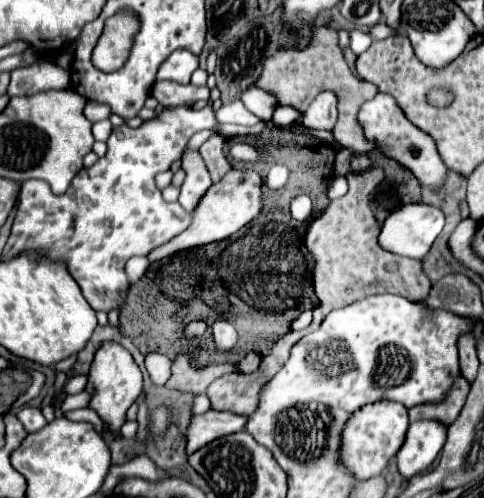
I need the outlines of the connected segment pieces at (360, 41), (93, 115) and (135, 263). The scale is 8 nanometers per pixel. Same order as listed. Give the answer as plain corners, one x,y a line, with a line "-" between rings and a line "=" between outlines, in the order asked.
351,30
349,32
349,48
355,54
365,52
365,48
369,48
369,46
371,46
371,38
365,32
361,32
361,30
=
87,100
83,114
87,116
87,120
89,120
89,122
101,122
101,120
109,120
113,112
111,112
111,108
109,108
109,106
105,106
105,104
101,104
101,102
=
133,256
133,258
127,262
127,266
125,266
127,276
129,276
129,282
135,284
135,282
145,274
147,268
149,268
149,260
147,260
147,258
143,258
143,256

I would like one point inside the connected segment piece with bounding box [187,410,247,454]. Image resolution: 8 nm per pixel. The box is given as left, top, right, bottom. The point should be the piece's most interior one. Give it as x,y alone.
203,429

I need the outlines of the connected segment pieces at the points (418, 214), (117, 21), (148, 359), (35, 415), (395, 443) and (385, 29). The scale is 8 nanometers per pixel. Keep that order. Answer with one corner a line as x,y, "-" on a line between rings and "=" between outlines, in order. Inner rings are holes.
397,210
385,218
379,244
393,254
421,260
441,234
443,224
441,210
=
119,12
105,20
103,34
93,50
93,64
103,72
121,68
129,56
133,36
139,30
139,20
131,12
=
151,352
145,356
145,368
155,386
165,386
171,376
171,360
159,352
=
31,406
21,408
21,410
17,412
17,418
19,418
19,422
23,424
23,428
25,428
27,432
37,432
37,430
41,430
41,428
47,424
47,420
45,420
45,416
41,414
41,410
39,410
39,408
31,408
=
381,400
375,404
361,406
349,416
349,420
341,430
341,444
337,450
339,464
343,464
355,480
369,480
373,476
383,474
389,460
401,448
407,428
409,428
407,410
399,402
=
379,22
379,24
375,24
375,26
369,30
369,36
371,36
373,40
383,40
383,38
393,36
393,34
395,34
395,30
389,30
389,26
385,26
385,22

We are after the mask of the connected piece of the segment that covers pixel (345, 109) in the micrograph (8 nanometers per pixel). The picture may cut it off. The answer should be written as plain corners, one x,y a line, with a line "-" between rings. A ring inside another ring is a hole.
313,26
309,42
305,46
291,46
277,50
271,58
263,62
263,72
253,86
265,92
273,92
273,96
281,106
307,106
309,98
315,98
321,90
333,90
339,98
339,120
335,124
337,142
343,148
357,154
375,148
371,142
365,142
365,136
361,134
361,126
357,122
357,110
363,102
371,100
377,94
377,88
371,82
361,82
361,78
357,78
349,70
343,52
337,44
335,30
327,26
-
289,94
301,94
301,98
293,98
293,102
289,102

